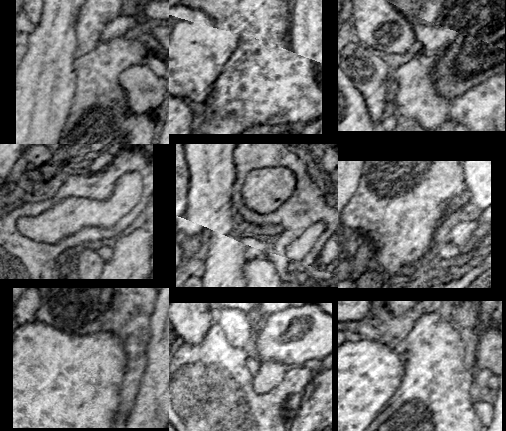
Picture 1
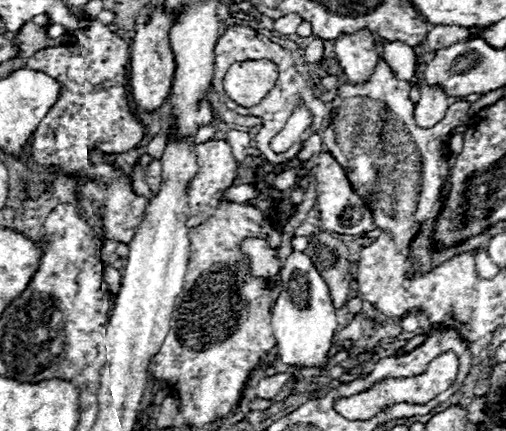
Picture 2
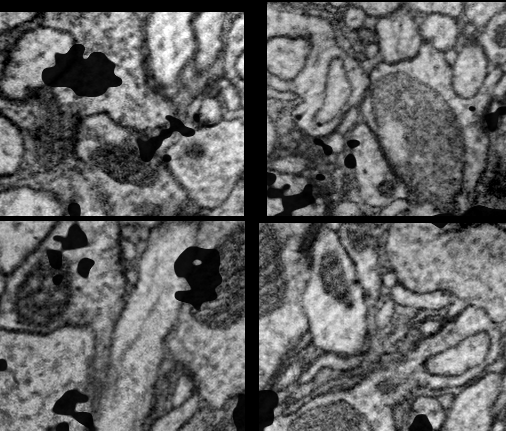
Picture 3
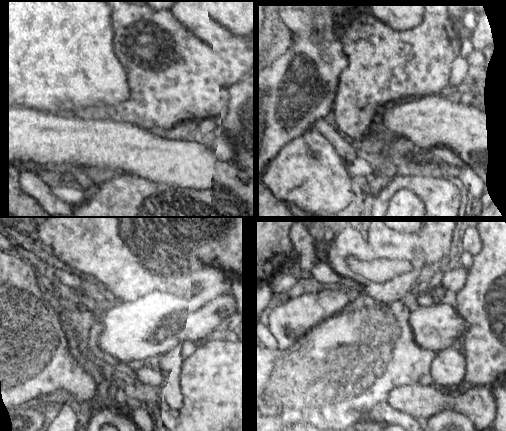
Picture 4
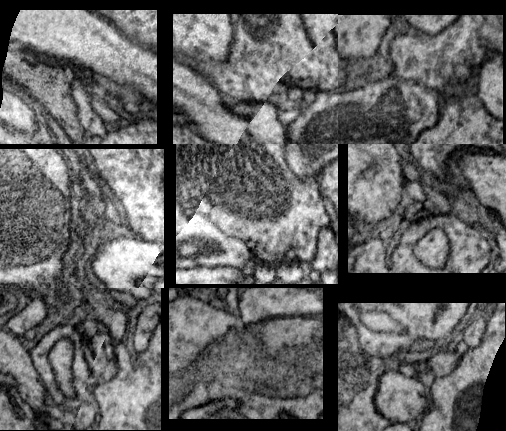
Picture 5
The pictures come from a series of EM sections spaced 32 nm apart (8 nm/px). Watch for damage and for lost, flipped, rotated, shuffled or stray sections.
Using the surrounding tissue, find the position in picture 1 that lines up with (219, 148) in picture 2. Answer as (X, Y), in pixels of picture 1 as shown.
(263, 266)

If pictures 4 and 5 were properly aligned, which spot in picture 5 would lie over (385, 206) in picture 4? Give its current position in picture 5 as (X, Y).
(419, 236)

